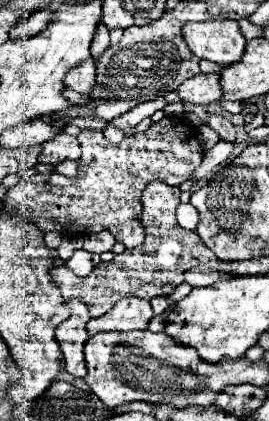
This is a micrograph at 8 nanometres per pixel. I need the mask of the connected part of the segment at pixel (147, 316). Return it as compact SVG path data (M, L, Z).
M128 297L120 299L108 315L102 315L98 319L90 319L86 325L88 335L96 335L100 331L132 331L132 329L146 329L148 321L154 317L154 311L150 307L148 299Z

